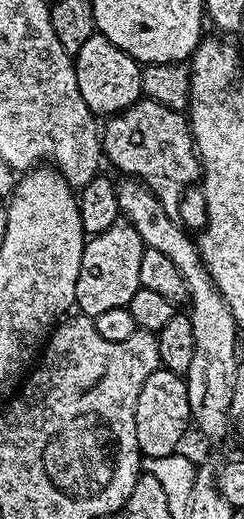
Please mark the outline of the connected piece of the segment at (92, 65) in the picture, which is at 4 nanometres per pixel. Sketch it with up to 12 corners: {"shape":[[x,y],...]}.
{"shape":[[95,33],[73,57],[95,116],[128,109],[142,67]]}

